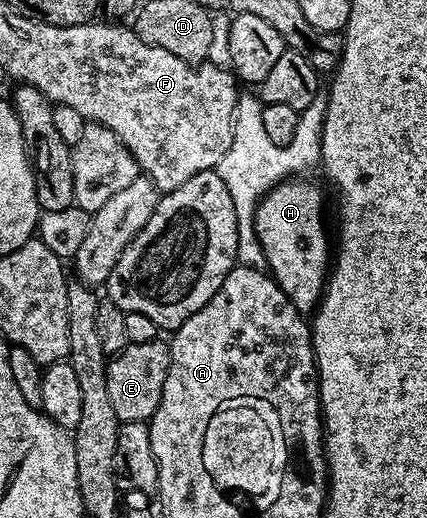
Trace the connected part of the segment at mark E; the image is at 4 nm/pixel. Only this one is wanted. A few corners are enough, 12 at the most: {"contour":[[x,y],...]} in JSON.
{"contour":[[159,337],[108,358],[120,423],[153,418],[170,346]]}

